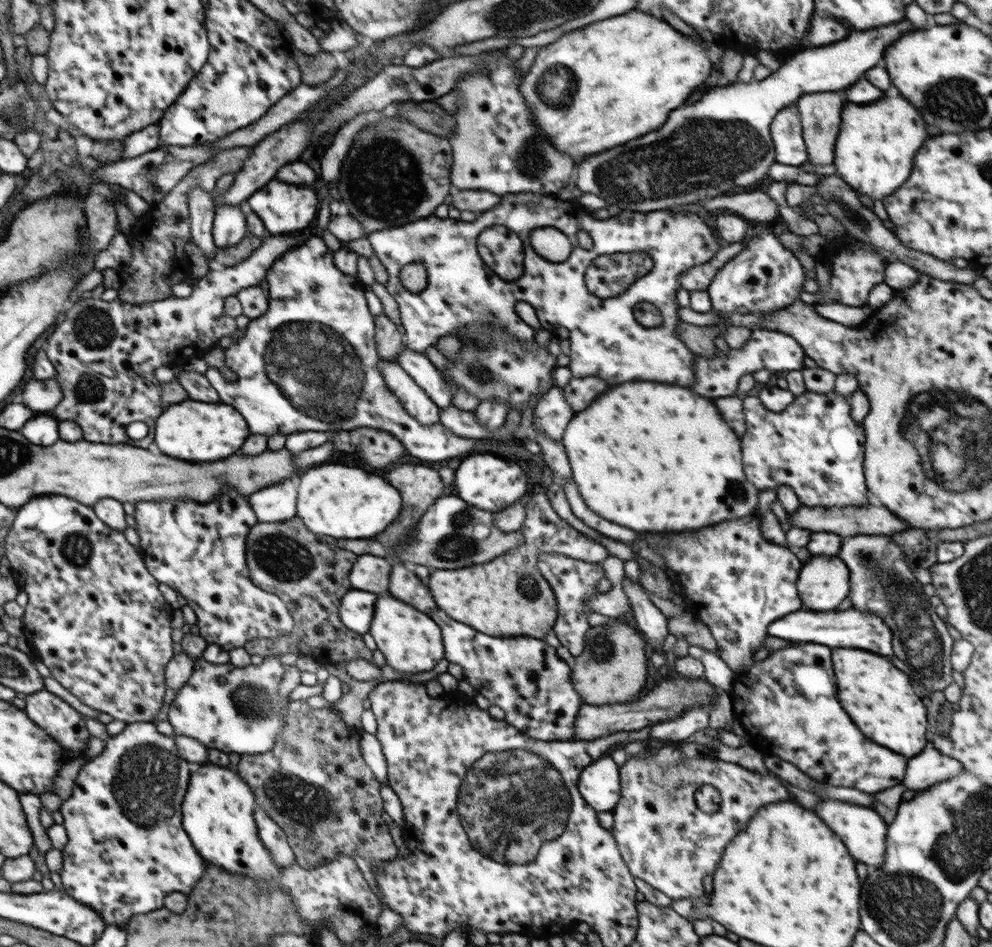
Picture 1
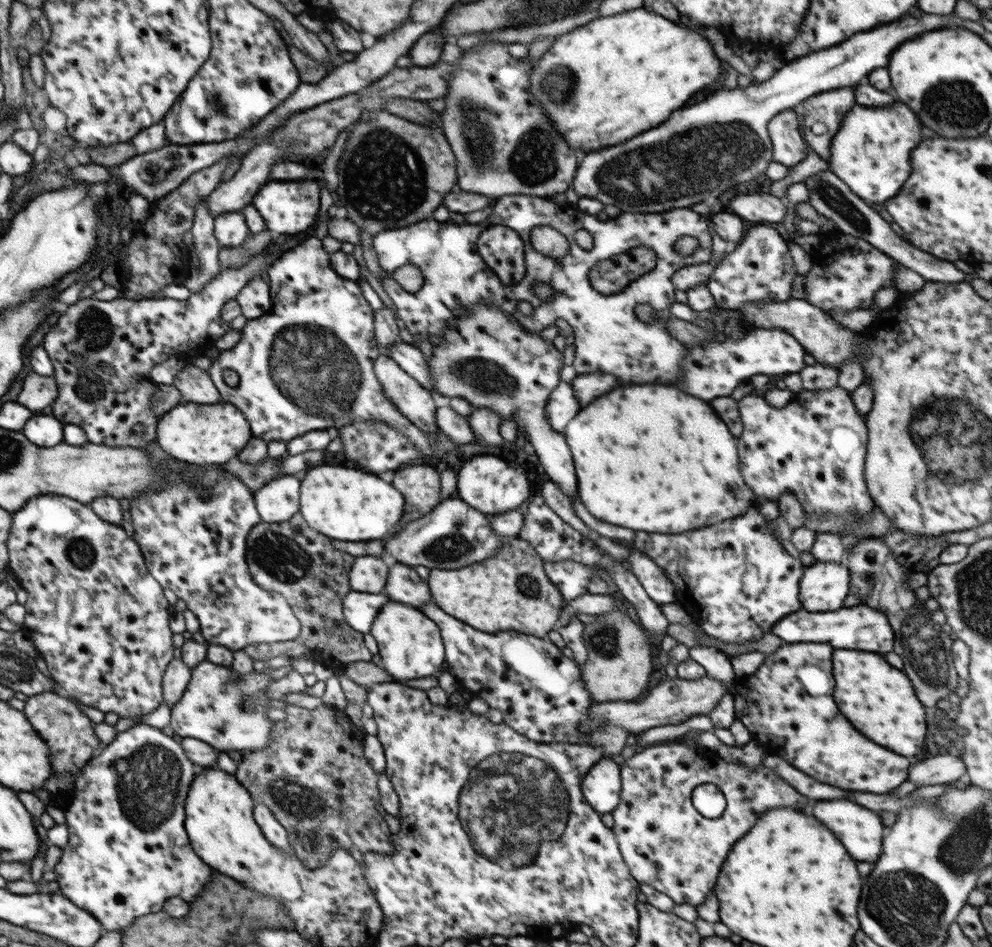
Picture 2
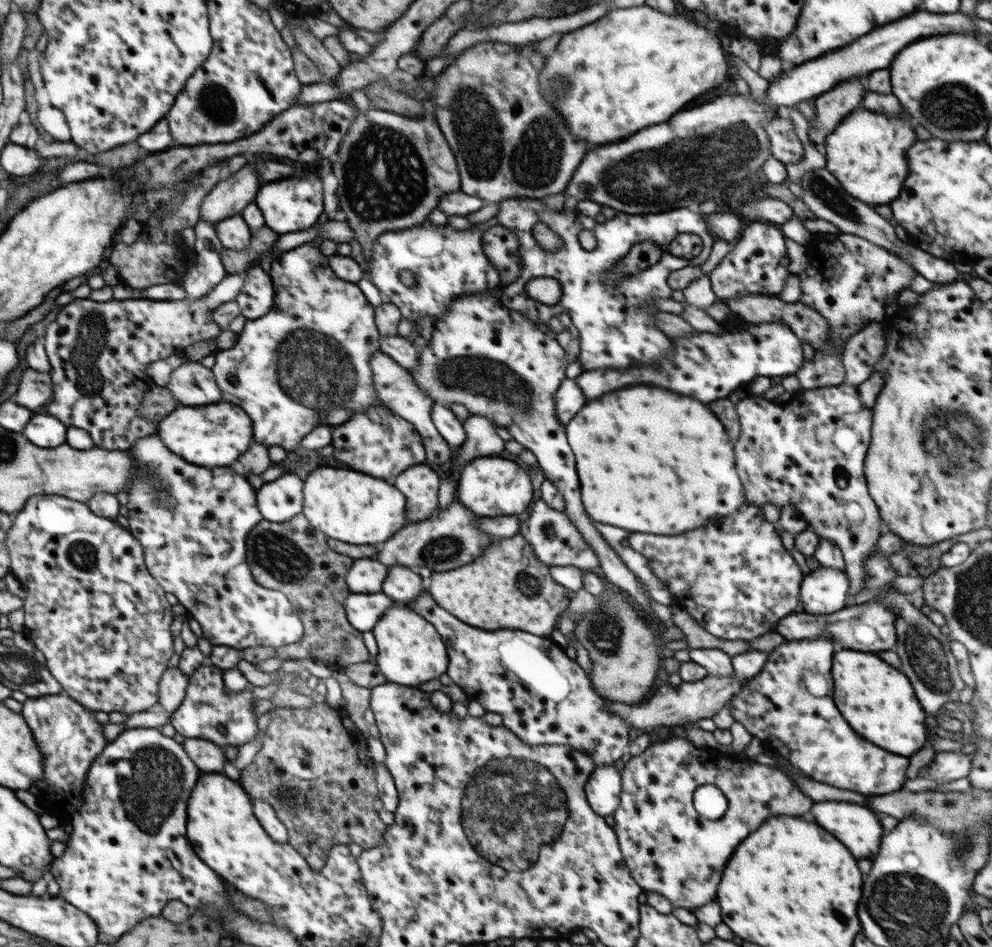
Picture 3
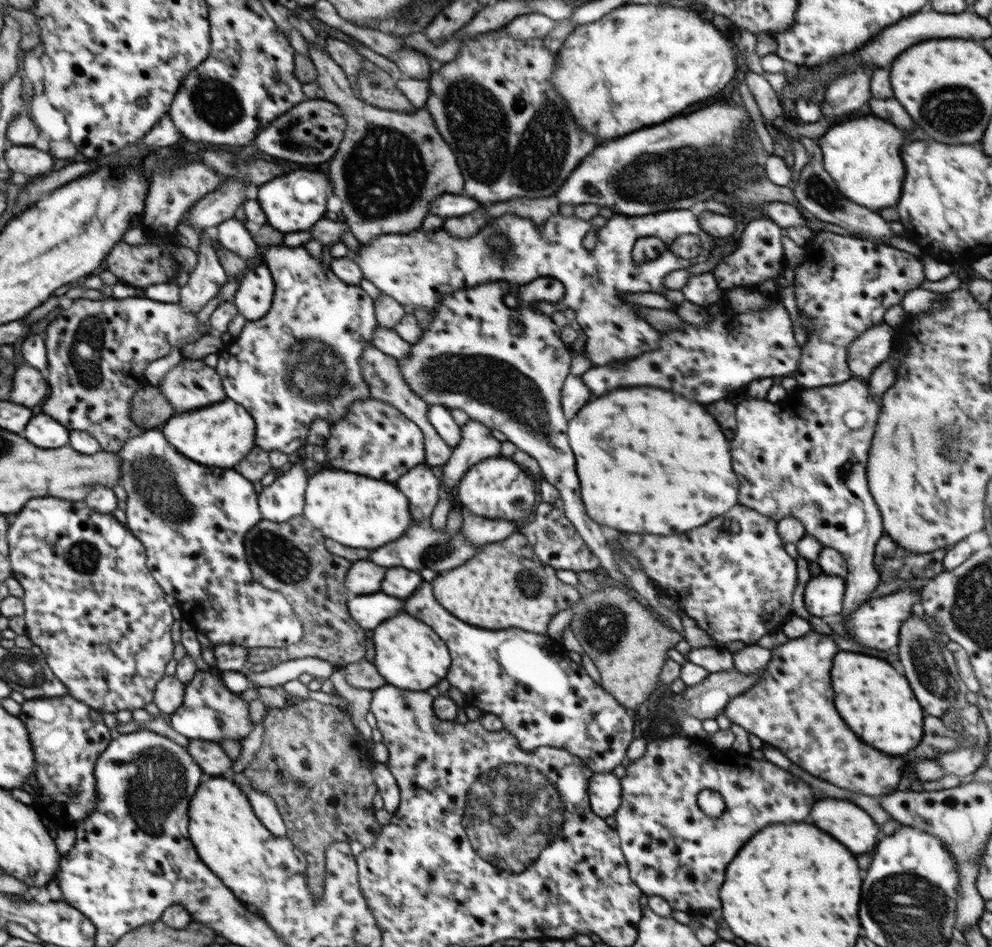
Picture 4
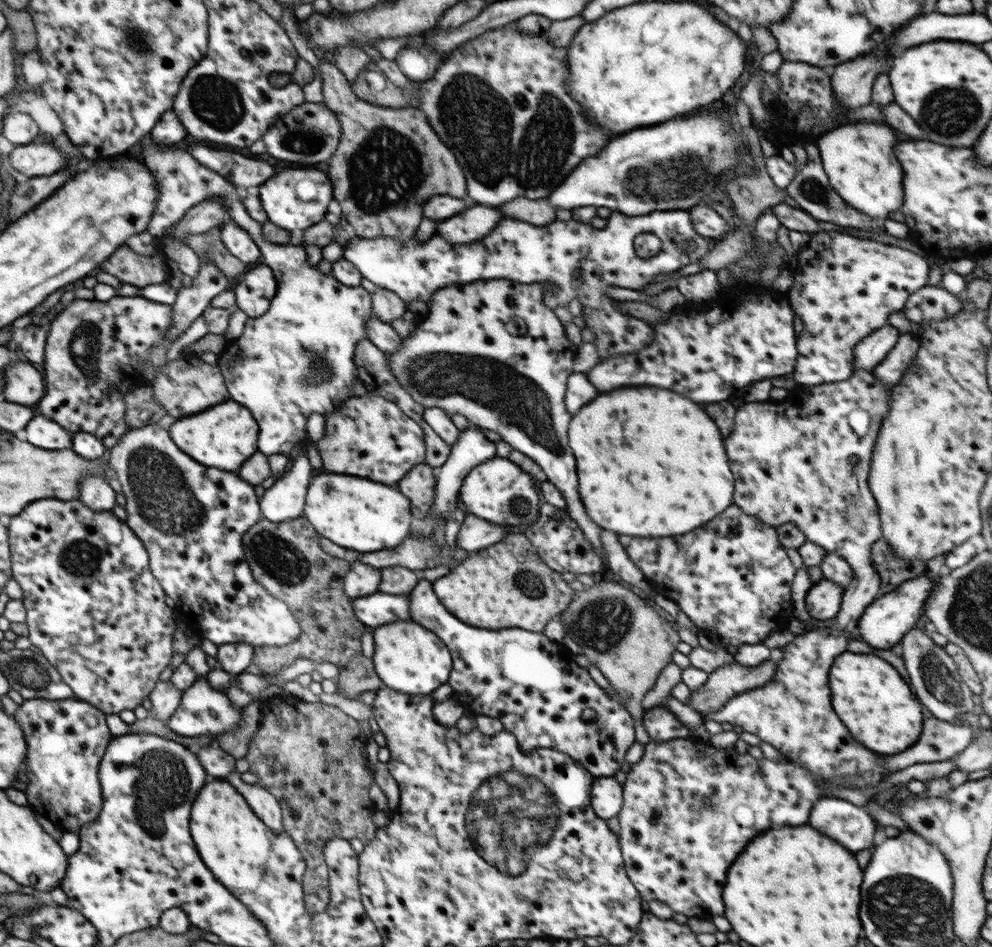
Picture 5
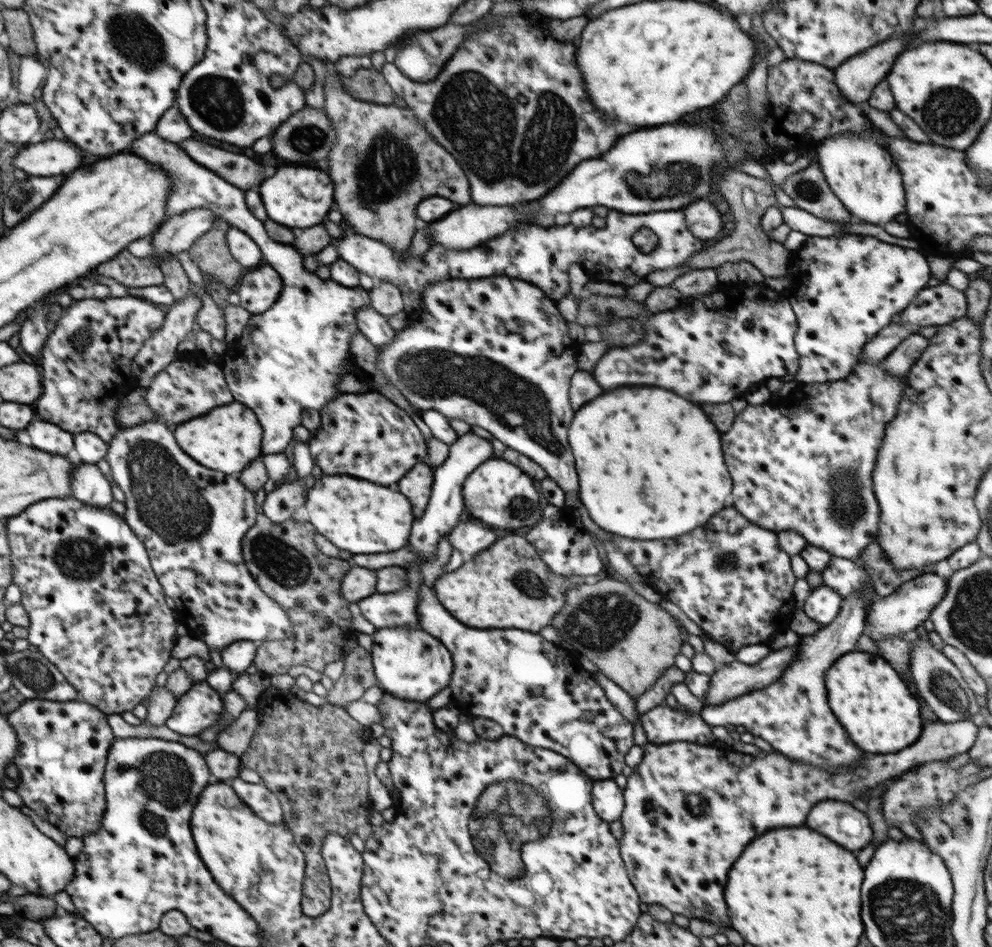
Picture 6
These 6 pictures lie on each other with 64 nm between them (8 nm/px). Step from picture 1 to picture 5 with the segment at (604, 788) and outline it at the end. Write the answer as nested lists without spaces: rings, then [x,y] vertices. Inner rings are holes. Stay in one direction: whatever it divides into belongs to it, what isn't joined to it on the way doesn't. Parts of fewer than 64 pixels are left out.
[[[596,776],[591,788],[591,805],[596,816],[608,821],[611,818],[617,818],[623,805],[623,785],[618,783],[612,776]]]

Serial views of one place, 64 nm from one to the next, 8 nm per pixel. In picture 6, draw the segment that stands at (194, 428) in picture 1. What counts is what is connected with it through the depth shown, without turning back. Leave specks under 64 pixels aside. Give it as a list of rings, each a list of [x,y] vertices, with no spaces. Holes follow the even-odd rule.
[[[235,400],[230,404],[214,408],[204,418],[194,418],[190,422],[178,424],[176,440],[180,440],[180,444],[184,444],[184,448],[188,448],[188,452],[192,452],[192,456],[196,456],[196,460],[200,460],[200,464],[208,464],[208,468],[224,472],[224,474],[240,474],[246,466],[264,455],[263,447],[260,446],[260,442],[263,442],[264,431],[258,418],[250,407]]]

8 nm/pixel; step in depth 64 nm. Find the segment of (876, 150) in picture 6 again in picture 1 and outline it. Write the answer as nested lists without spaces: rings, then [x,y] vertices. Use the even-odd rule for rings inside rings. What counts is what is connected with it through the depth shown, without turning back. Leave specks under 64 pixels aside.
[[[884,91],[884,94],[880,100],[862,105],[847,101],[842,107],[840,130],[834,147],[835,174],[873,201],[882,201],[907,181],[916,151],[928,140],[920,112],[908,104],[899,91]]]

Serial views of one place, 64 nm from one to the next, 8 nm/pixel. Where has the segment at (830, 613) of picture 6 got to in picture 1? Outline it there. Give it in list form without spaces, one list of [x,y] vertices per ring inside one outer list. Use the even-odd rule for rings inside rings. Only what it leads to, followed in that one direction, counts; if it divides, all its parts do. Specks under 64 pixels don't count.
[[[812,554],[800,569],[797,591],[808,610],[834,610],[850,590],[849,568],[839,557]]]

